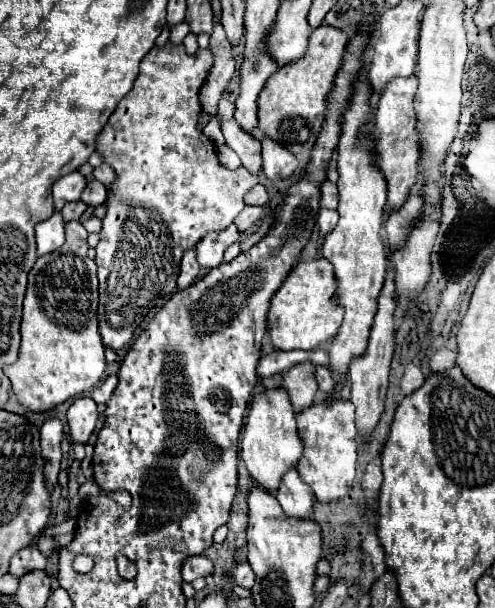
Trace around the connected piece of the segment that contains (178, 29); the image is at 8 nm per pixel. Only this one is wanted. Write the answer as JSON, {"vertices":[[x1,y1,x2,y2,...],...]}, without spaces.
{"vertices":[[187,23,177,24,171,27,169,41,174,44,180,44,190,32,191,30]]}

